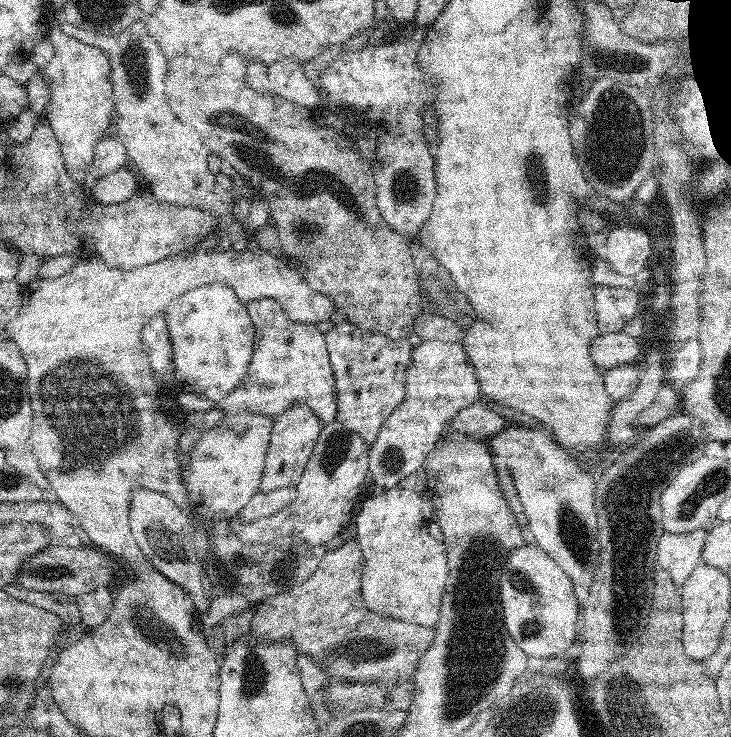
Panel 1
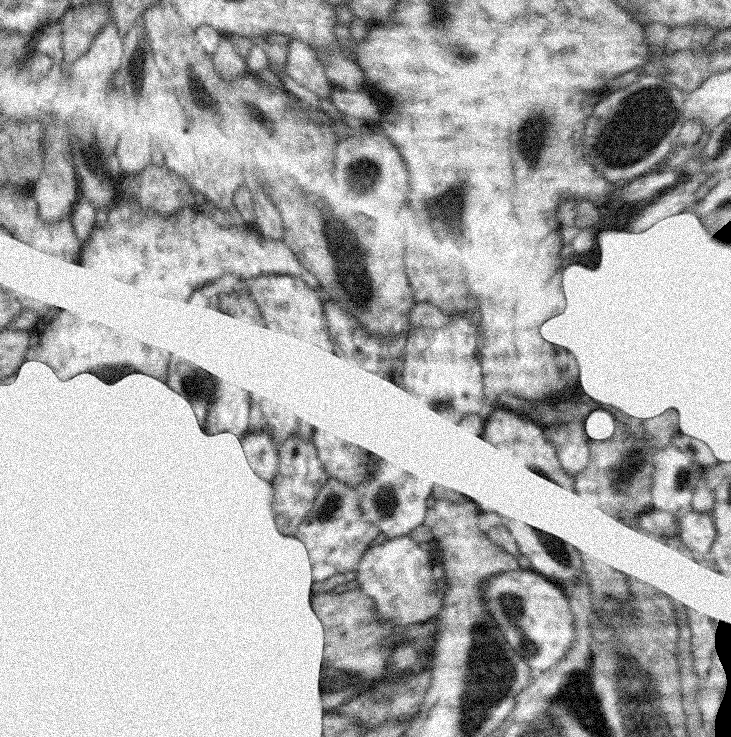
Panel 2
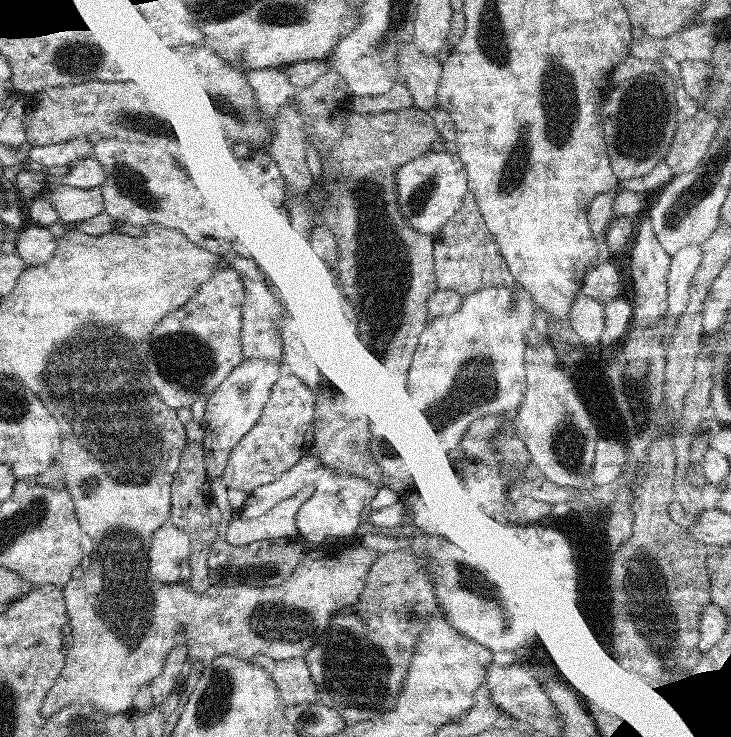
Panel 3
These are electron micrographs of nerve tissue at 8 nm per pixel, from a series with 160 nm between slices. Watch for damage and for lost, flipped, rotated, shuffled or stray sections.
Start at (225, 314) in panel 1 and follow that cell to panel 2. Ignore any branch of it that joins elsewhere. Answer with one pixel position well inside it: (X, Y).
(231, 418)

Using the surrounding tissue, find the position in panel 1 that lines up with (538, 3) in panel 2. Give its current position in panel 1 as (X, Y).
(523, 1)

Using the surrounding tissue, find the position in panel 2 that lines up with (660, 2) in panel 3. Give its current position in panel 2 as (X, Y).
(676, 7)

